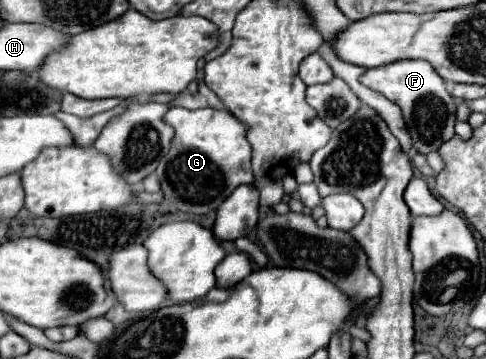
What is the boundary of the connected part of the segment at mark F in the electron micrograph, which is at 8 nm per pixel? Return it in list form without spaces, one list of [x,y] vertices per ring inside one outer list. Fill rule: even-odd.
[[[394,61],[382,67],[374,67],[368,69],[360,81],[382,93],[386,99],[394,101],[396,105],[400,105],[402,115],[404,115],[404,123],[406,123],[406,131],[412,137],[412,149],[416,153],[430,153],[430,151],[438,151],[438,147],[454,137],[454,123],[456,123],[456,109],[458,103],[456,99],[448,93],[446,81],[434,71],[434,67],[430,67],[430,63],[426,61]]]

